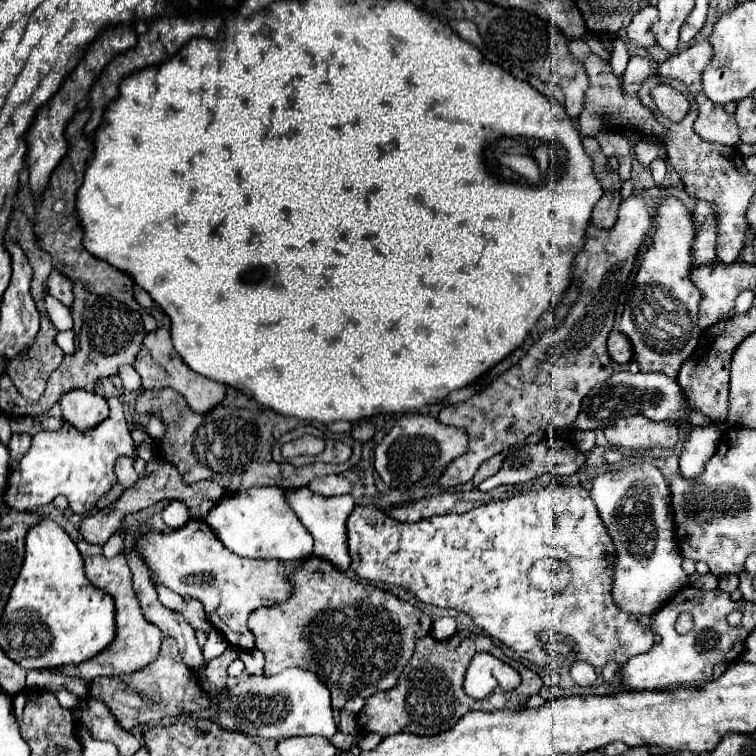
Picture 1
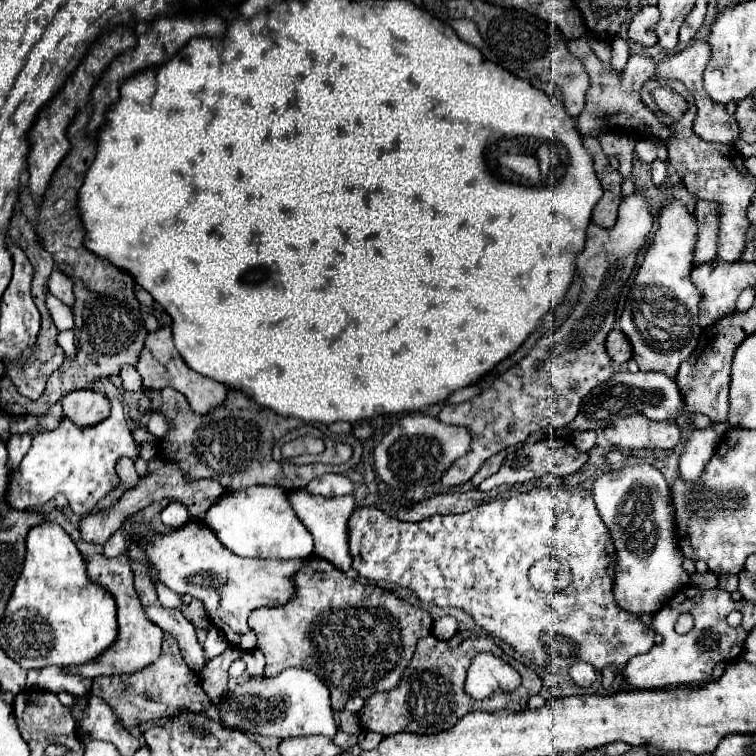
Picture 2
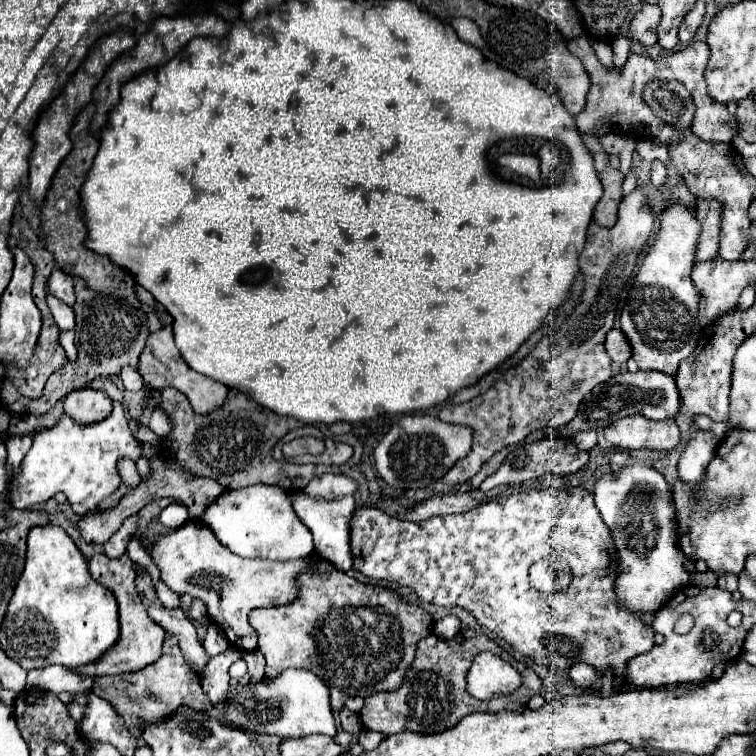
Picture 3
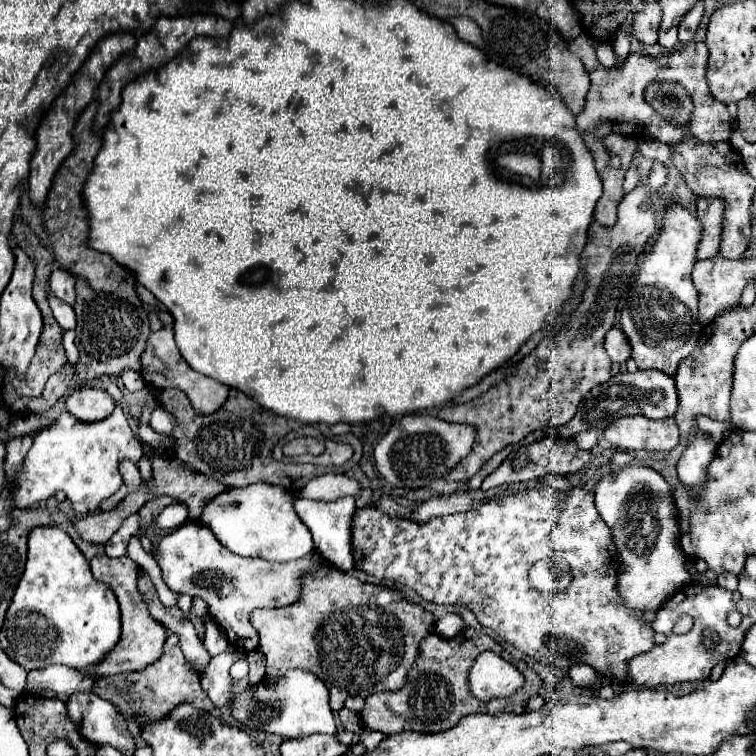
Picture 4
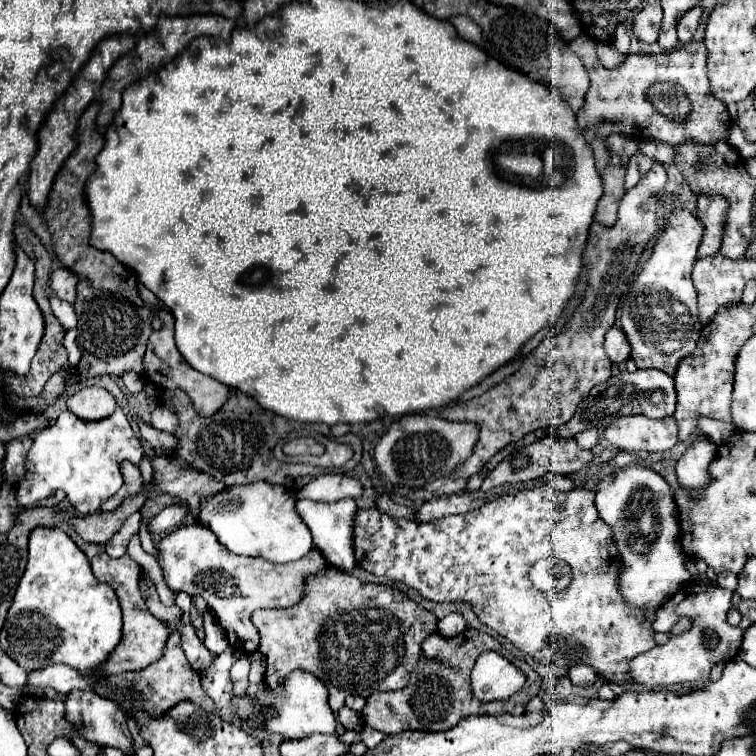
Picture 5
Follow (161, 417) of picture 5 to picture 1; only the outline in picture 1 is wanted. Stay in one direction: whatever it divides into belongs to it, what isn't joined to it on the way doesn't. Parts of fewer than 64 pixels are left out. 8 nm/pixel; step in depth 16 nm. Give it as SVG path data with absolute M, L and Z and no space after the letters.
M152 416L148 424L143 428L150 436L154 438L160 438L160 436L164 436L164 424L162 424L162 420L160 420L158 416Z

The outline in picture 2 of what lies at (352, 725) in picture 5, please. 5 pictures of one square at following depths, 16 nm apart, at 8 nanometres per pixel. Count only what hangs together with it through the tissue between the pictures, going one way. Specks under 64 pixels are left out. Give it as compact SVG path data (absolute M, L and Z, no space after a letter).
M342 710L340 712L340 730L346 732L346 734L360 734L360 724L358 724L358 716L348 712L348 710Z

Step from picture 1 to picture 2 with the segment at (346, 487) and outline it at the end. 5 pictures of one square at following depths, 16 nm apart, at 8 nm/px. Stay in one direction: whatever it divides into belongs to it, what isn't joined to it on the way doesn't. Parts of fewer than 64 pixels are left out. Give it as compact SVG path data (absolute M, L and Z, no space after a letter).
M326 474L322 478L314 478L306 490L310 494L316 496L324 496L324 498L334 498L334 496L344 496L344 494L352 494L354 490L354 482L350 482L346 476L342 474Z

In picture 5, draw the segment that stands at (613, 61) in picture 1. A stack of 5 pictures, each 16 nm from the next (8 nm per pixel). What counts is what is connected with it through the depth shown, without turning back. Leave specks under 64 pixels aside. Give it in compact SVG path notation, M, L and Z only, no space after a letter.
M618 24L616 28L616 34L614 34L614 48L626 56L630 52L630 34L628 34L628 28L624 24Z

